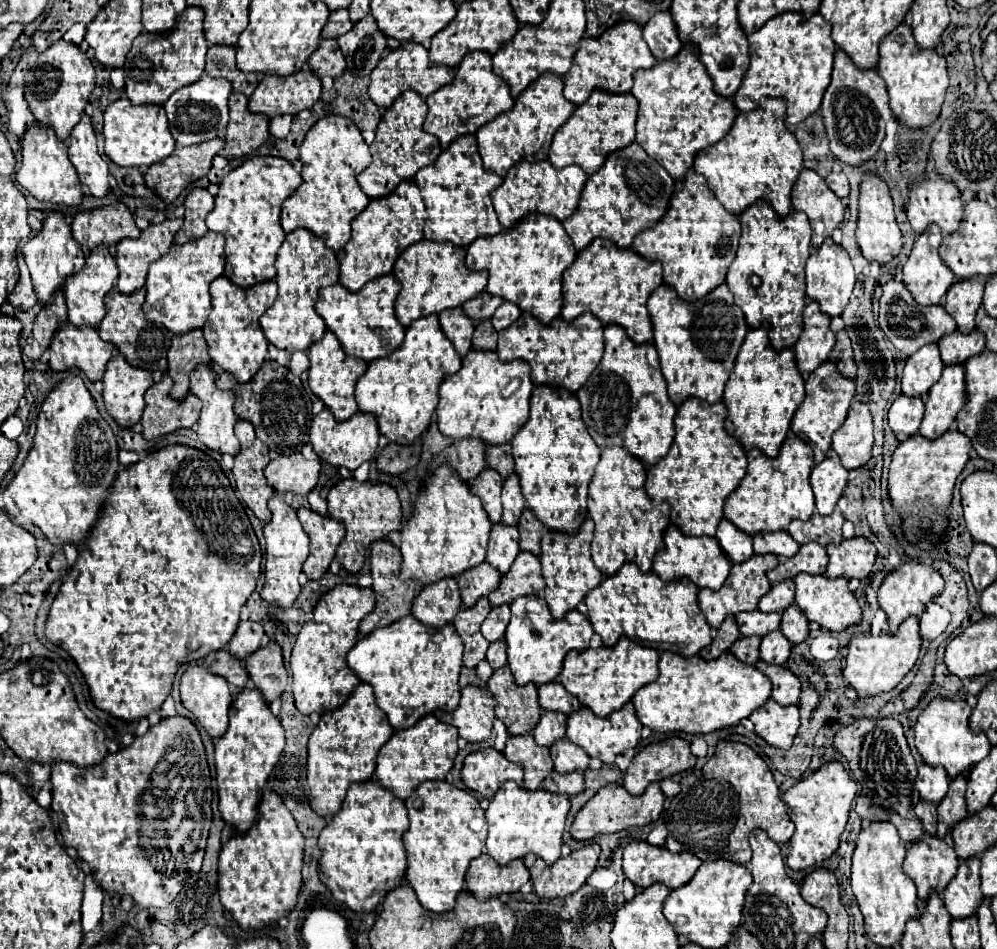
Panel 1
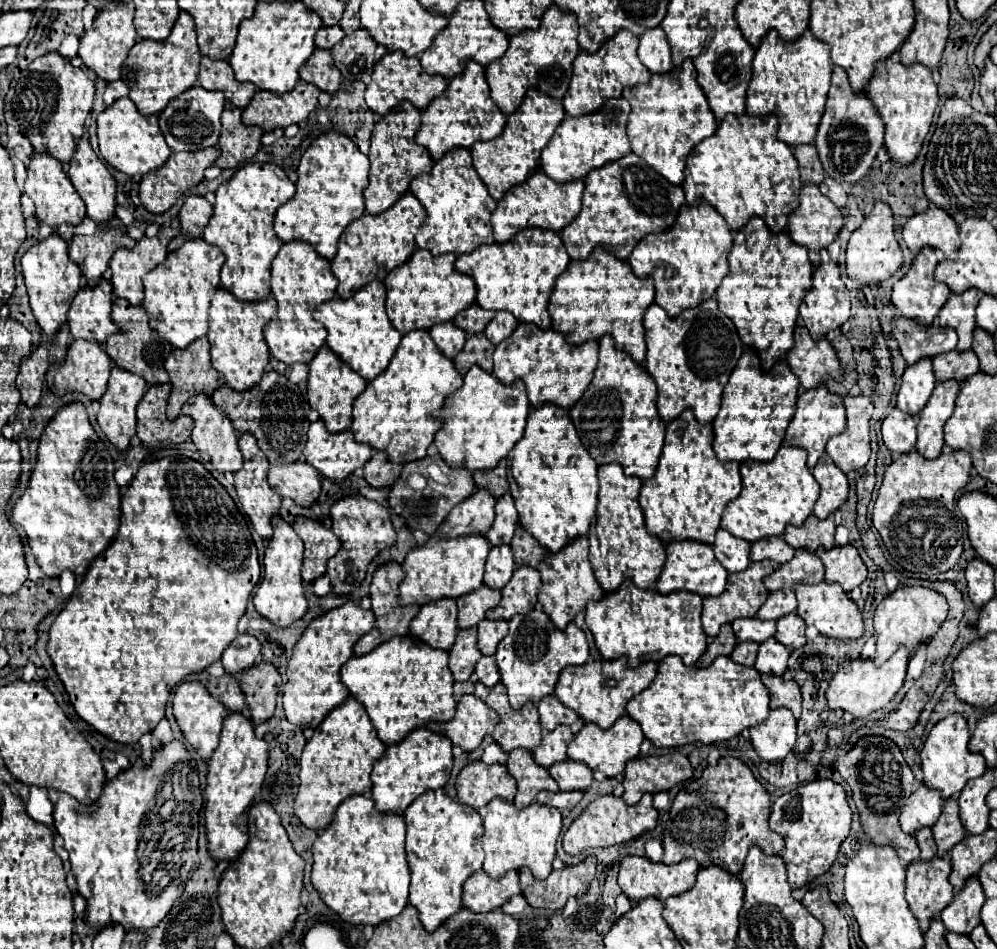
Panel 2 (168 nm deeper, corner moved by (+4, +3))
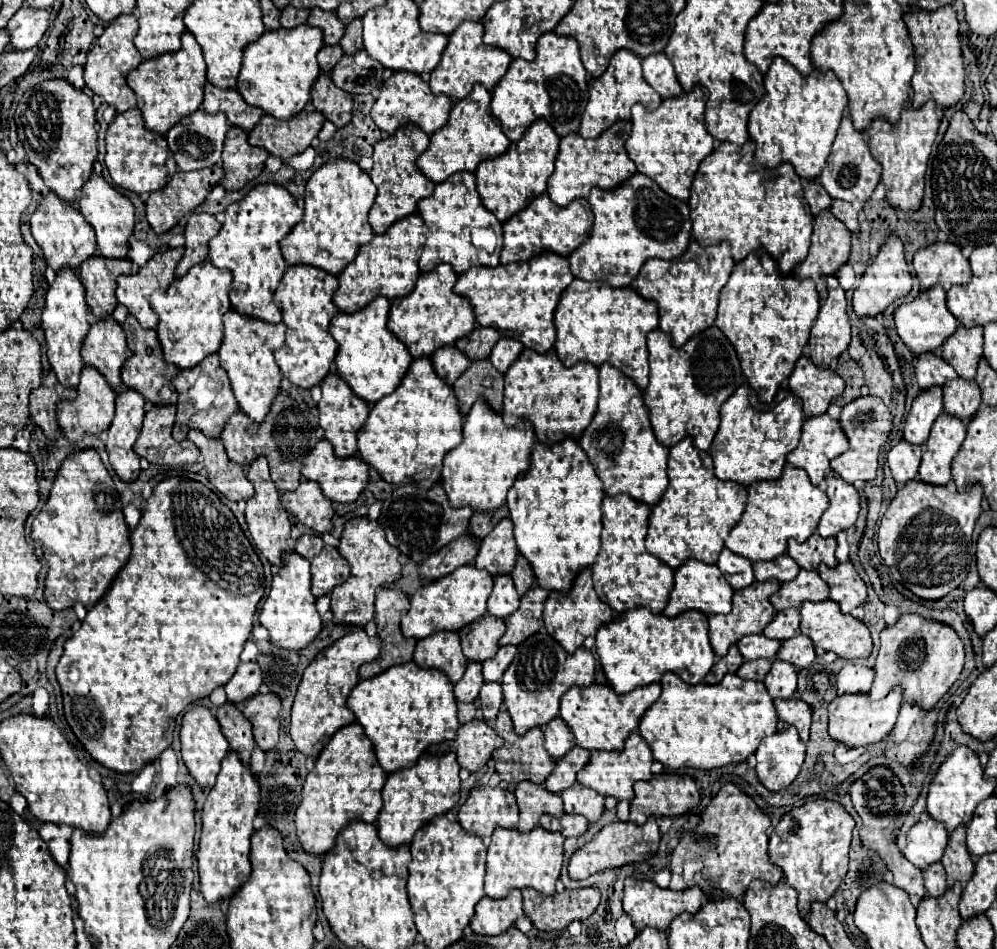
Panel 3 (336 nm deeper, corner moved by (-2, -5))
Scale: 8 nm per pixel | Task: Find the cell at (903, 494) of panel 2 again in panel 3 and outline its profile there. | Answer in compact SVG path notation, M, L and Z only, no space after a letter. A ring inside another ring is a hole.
M909 481L889 503L879 523L879 555L883 557L891 575L923 601L943 599L949 591L957 589L965 581L971 567L973 529L981 515L981 501L981 485L973 485L969 491L959 493L953 487L935 487L923 481Z

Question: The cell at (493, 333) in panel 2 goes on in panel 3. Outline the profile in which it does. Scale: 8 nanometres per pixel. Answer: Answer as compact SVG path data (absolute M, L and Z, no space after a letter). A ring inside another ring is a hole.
M499 339L497 347L493 347L489 361L493 363L493 367L497 367L497 371L501 371L501 375L505 375L505 371L513 365L513 361L521 355L523 345L517 343L515 339Z

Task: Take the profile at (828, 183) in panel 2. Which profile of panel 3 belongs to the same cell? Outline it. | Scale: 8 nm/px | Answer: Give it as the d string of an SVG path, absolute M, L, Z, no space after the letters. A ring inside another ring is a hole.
M835 199L831 209L829 209L853 235L859 233L859 221L857 221L857 211L853 209L851 203L845 203L845 201L839 201Z

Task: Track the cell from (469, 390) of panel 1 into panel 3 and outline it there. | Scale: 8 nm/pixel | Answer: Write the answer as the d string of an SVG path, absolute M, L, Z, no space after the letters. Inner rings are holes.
M475 403L465 417L463 443L449 451L443 461L443 489L451 507L471 507L473 511L483 513L497 511L505 503L507 491L517 477L529 469L533 445L535 433L531 423L521 421L515 429L509 429L503 423L503 417L487 403Z

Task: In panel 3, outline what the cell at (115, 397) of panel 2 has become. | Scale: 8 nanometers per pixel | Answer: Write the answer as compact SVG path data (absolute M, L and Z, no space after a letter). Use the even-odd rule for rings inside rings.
M125 389L117 395L115 419L107 431L107 453L109 463L115 469L117 477L125 483L135 481L141 473L139 457L133 455L133 443L139 437L141 423L143 423L143 405L145 399L133 391Z

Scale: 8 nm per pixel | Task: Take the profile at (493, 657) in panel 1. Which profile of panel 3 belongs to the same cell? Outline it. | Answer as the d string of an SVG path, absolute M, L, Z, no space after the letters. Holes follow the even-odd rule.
M485 683L479 693L479 703L481 703L481 711L483 711L485 721L495 719L501 709L501 703L503 703L501 685L499 683Z

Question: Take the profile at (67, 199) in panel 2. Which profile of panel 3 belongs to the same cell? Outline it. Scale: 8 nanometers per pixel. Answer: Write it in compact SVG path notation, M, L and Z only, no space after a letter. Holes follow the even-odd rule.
M49 193L49 195L41 197L41 205L31 215L29 227L31 227L33 239L37 241L37 245L43 251L45 263L55 273L61 271L61 269L73 269L75 271L85 259L95 255L97 245L95 245L93 229L89 227L89 223L85 223L83 215L73 205L63 203L55 193Z

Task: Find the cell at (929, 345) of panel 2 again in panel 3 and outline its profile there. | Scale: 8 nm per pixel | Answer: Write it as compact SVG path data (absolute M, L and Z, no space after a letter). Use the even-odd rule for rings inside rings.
M921 355L921 357L917 357L915 375L917 375L921 391L927 391L931 387L943 387L947 381L957 377L955 369L937 355Z

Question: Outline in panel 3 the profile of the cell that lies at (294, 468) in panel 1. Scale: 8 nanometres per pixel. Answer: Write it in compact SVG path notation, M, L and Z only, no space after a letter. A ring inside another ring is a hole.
M303 481L297 491L283 493L281 503L287 513L297 517L305 527L313 529L315 533L331 533L333 529L333 505L319 489L315 481Z

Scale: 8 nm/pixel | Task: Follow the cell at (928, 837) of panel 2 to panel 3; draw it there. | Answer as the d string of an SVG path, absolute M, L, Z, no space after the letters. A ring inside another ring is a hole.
M933 863L923 871L925 879L925 889L929 897L941 897L947 891L947 881L945 881L945 871L941 863Z

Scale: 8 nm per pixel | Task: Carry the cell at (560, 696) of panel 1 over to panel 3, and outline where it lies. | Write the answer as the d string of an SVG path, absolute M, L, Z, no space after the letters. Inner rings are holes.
M555 717L549 723L549 727L545 727L543 733L545 733L545 749L553 759L561 759L575 745L575 739L573 739L569 727L559 717Z

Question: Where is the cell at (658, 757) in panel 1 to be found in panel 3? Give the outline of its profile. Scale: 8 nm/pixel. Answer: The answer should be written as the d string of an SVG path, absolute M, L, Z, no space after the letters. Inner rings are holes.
M673 773L655 775L651 781L639 781L635 783L635 797L631 801L631 823L643 825L647 817L679 817L699 807L699 791L695 787L695 781L691 777L681 777Z

